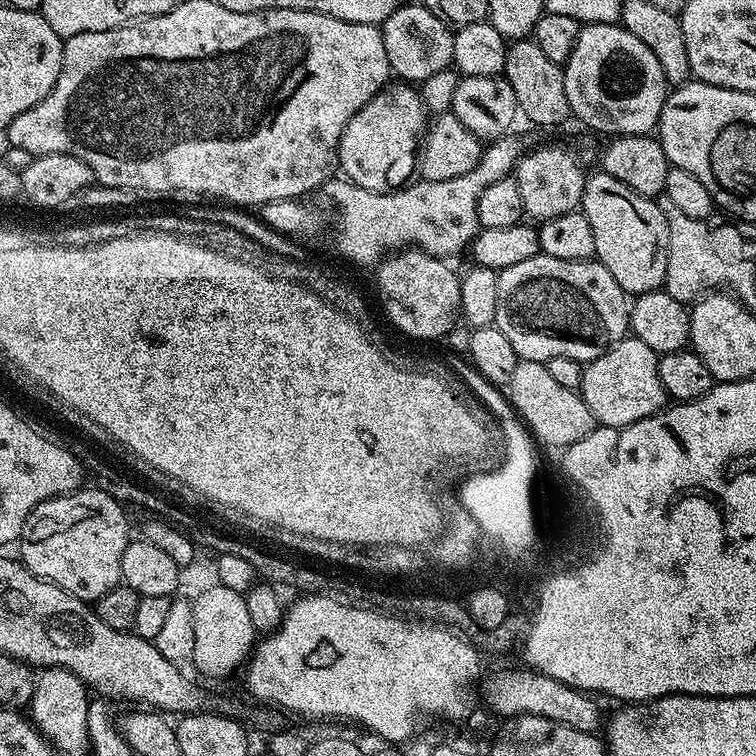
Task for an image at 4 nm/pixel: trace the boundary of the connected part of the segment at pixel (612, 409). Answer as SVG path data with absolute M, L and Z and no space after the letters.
M629 334L612 348L606 349L598 358L584 364L584 373L578 391L586 406L590 406L590 414L594 414L597 425L605 428L625 428L642 418L650 418L669 403L668 391L662 386L662 378L658 378L659 361L660 356L654 350L650 350L646 342Z

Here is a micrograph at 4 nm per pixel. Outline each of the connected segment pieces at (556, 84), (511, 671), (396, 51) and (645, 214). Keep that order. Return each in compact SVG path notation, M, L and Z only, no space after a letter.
M531 38L514 40L508 45L506 62L502 73L514 90L516 106L521 117L540 128L556 128L572 116L572 107L566 98L564 69L561 65L550 62L550 57L538 47L538 42Z
M527 666L520 668L508 668L505 672L496 672L489 680L487 677L483 681L483 703L485 700L500 715L500 718L537 716L553 720L562 726L570 726L570 730L582 730L590 733L595 733L599 724L601 727L600 708L592 701L595 699L589 693L566 686L562 682Z
M401 3L383 22L382 42L386 42L386 58L390 62L392 72L404 82L423 82L430 78L430 74L438 74L438 70L446 70L452 64L454 54L454 42L452 41L454 32L448 25L443 24L430 10L426 10L423 3L416 4Z
M596 170L584 181L579 207L594 233L595 259L614 274L614 282L622 286L625 294L637 297L643 292L663 289L668 261L668 227L653 197L638 194L630 190L630 186L618 182L618 178L610 178L610 174Z

